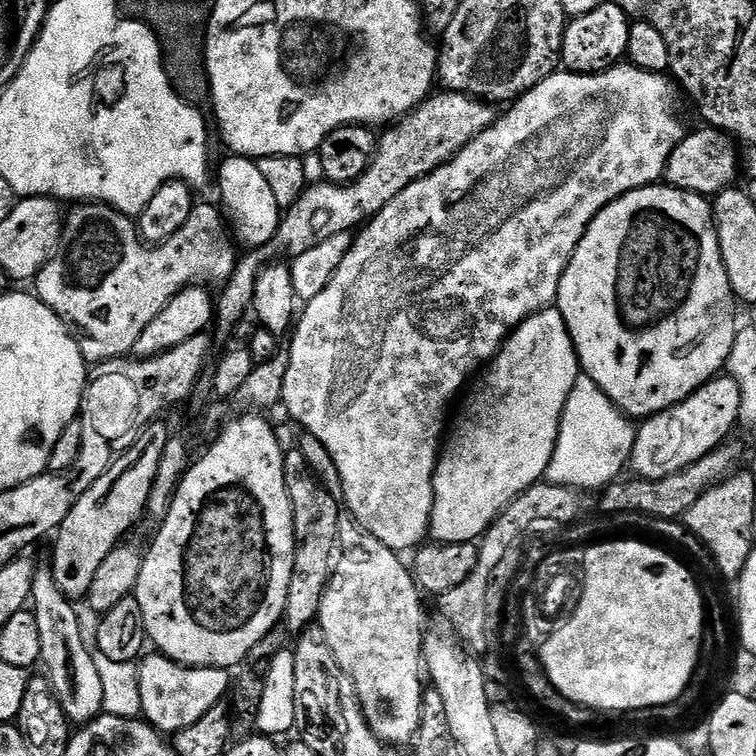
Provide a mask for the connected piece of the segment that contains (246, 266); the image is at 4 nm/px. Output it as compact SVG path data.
M437 91L429 96L423 104L419 104L417 108L409 112L404 119L398 120L391 125L385 131L388 132L385 136L381 135L379 137L376 153L372 155L370 166L354 183L330 184L321 182L313 183L305 188L302 198L298 198L298 202L294 202L294 206L281 215L280 225L277 228L277 233L273 236L273 240L261 248L241 255L236 261L236 268L230 274L230 278L225 280L219 289L219 292L221 291L220 296L218 292L218 299L214 304L214 320L217 325L220 323L221 334L224 336L230 335L239 326L240 319L246 314L249 315L252 299L254 298L256 279L260 277L261 271L265 266L279 261L281 258L298 257L308 250L314 250L320 242L325 242L326 239L333 237L334 234L351 233L353 230L367 224L387 204L394 202L394 198L398 198L398 194L402 194L402 190L406 190L406 186L426 178L434 170L438 170L446 162L450 162L469 142L474 138L478 138L478 134L485 132L498 118L498 112L495 112L492 108L495 107L491 103L464 96L460 92Z

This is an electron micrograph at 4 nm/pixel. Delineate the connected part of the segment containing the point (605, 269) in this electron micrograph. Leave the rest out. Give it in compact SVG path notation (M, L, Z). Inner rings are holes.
M657 182L646 188L635 188L634 191L610 202L593 218L582 242L578 242L578 246L562 274L556 304L576 347L583 375L589 376L625 416L629 418L657 416L660 412L674 407L675 404L681 404L683 400L697 392L707 380L715 380L725 371L738 331L738 323L736 324L738 301L732 295L730 278L726 274L726 266L722 262L720 243L716 233L716 220L712 217L712 204L705 197L693 192L687 192L681 188L671 188L667 182Z

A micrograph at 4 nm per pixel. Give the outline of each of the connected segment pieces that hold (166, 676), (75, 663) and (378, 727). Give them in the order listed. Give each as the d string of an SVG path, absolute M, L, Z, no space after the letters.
M159 654L145 655L139 661L143 719L161 734L175 734L192 727L230 692L227 668L185 668Z
M37 567L31 603L38 622L38 638L42 640L42 668L52 686L52 693L58 698L69 722L76 726L89 724L101 715L104 707L102 678L98 678L98 666L94 666L93 653L88 652L84 645L84 632L80 629L80 620L76 617L75 610L72 609L75 608L73 601L65 597L55 584L51 567Z
M341 515L338 522L338 534L336 535L336 551L334 553L332 575L328 578L328 585L324 587L324 597L320 603L320 615L318 617L318 626L326 638L326 646L330 646L330 650L334 654L338 666L342 666L342 670L350 678L350 682L356 691L356 697L360 699L364 721L370 726L372 733L389 746L401 746L400 744L411 745L415 741L416 731L420 728L420 706L424 699L424 688L422 687L422 683L420 684L420 676L422 680L424 637L426 635L426 627L424 628L424 604L420 601L422 592L417 585L415 575L410 571L409 565L407 568L400 560L403 560L401 553L394 552L382 542L378 542L378 538L374 538L369 532L365 532L352 519L351 515Z

